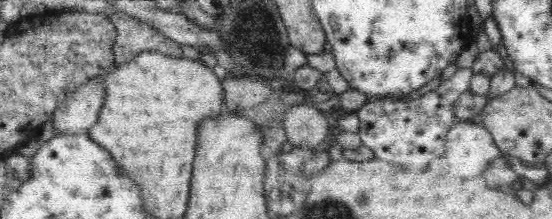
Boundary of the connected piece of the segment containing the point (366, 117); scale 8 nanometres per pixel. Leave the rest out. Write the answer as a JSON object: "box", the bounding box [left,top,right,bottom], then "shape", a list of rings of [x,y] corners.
{"box":[355,67,474,170],"shape":[[[461,67],[456,70],[451,78],[441,82],[437,90],[433,90],[420,98],[405,101],[404,98],[376,98],[369,100],[355,113],[359,117],[359,130],[357,134],[361,137],[362,145],[373,151],[374,157],[397,164],[403,168],[411,170],[421,170],[425,168],[431,160],[440,157],[445,152],[445,144],[449,130],[457,122],[454,117],[454,102],[470,89],[470,83],[474,72],[471,68]]]}

